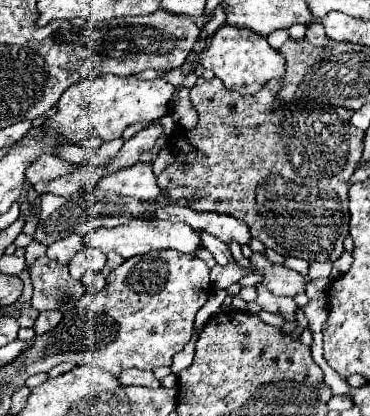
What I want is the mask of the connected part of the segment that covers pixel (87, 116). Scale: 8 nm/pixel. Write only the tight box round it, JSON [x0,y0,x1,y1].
[45,77,175,143]

